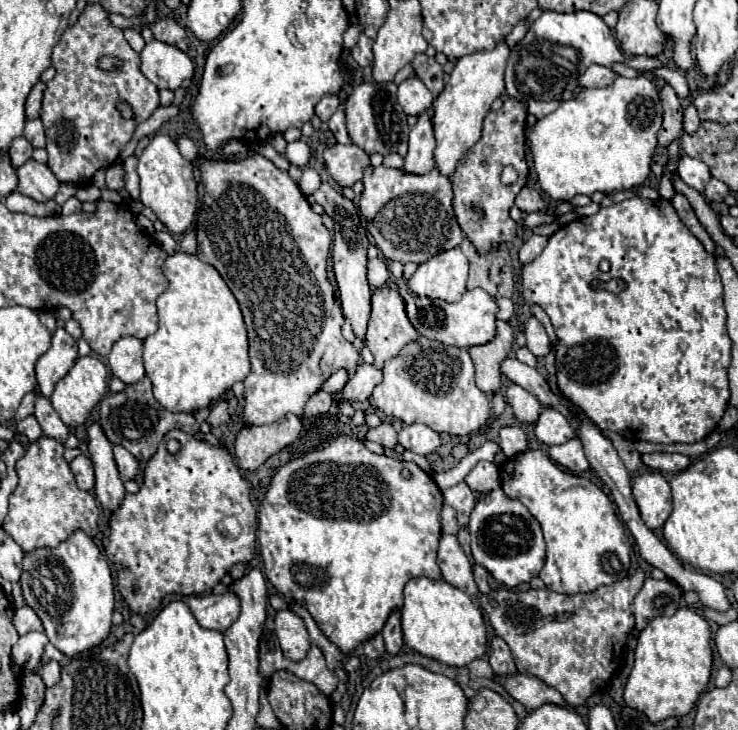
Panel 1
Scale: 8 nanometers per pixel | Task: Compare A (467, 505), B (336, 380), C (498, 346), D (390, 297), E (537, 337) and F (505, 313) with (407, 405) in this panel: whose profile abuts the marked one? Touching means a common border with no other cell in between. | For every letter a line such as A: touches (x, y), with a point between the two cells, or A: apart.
A: apart
B: apart
C: touches (474, 374)
D: touches (400, 351)
E: apart
F: apart

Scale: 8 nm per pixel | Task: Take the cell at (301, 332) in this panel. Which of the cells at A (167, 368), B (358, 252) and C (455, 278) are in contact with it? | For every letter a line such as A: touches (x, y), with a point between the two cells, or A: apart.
A: touches (238, 305)
B: touches (341, 309)
C: apart

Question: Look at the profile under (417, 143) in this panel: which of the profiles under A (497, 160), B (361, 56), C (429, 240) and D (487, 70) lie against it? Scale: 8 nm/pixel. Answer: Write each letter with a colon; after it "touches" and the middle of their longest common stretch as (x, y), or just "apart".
A: apart
B: apart
C: touches (415, 173)
D: touches (434, 137)

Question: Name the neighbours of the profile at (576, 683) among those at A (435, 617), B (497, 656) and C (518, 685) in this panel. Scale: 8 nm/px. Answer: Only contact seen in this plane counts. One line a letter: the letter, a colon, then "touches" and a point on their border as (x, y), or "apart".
A: touches (471, 598)
B: touches (510, 650)
C: touches (546, 685)

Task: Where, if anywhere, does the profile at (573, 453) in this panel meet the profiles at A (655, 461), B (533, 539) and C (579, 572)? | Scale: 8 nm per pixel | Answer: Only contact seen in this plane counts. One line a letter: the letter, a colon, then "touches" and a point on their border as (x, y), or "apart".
A: apart
B: apart
C: touches (561, 466)

